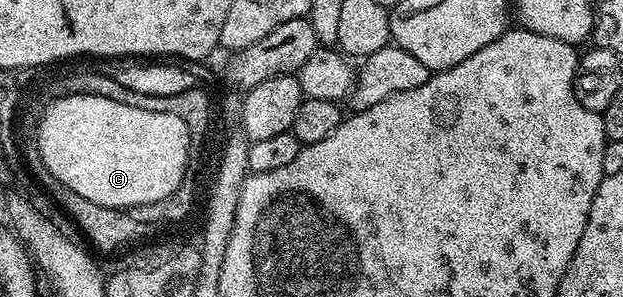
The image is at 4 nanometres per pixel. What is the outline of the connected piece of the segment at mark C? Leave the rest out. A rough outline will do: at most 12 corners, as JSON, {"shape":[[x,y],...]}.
{"shape":[[95,95],[48,104],[47,172],[128,211],[191,166],[177,115]]}

